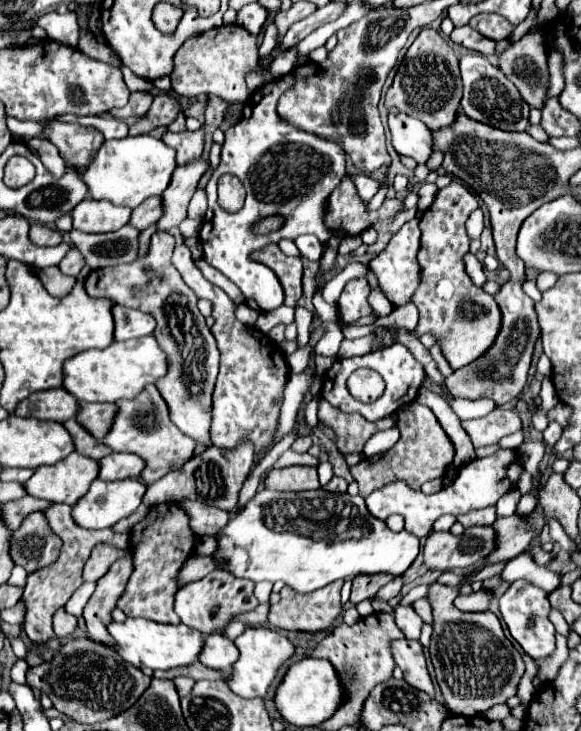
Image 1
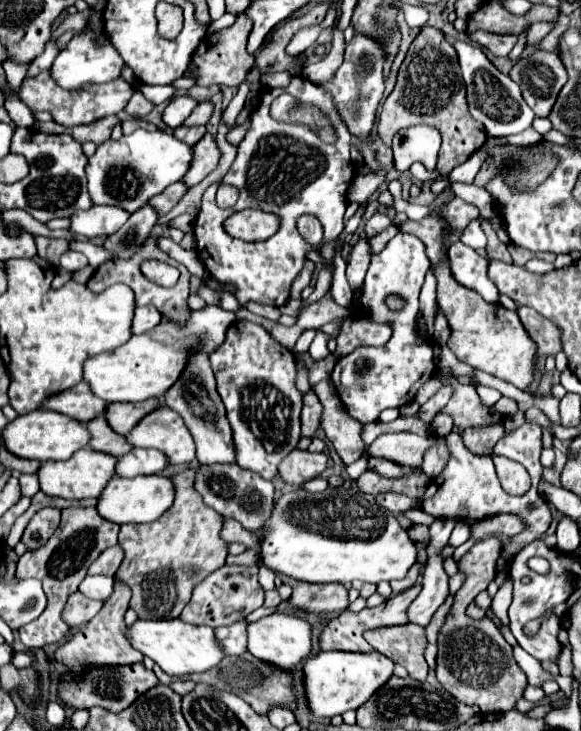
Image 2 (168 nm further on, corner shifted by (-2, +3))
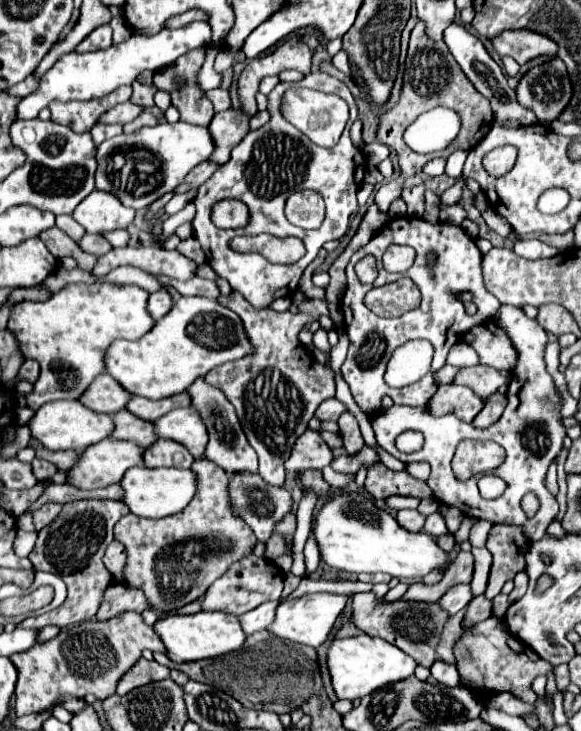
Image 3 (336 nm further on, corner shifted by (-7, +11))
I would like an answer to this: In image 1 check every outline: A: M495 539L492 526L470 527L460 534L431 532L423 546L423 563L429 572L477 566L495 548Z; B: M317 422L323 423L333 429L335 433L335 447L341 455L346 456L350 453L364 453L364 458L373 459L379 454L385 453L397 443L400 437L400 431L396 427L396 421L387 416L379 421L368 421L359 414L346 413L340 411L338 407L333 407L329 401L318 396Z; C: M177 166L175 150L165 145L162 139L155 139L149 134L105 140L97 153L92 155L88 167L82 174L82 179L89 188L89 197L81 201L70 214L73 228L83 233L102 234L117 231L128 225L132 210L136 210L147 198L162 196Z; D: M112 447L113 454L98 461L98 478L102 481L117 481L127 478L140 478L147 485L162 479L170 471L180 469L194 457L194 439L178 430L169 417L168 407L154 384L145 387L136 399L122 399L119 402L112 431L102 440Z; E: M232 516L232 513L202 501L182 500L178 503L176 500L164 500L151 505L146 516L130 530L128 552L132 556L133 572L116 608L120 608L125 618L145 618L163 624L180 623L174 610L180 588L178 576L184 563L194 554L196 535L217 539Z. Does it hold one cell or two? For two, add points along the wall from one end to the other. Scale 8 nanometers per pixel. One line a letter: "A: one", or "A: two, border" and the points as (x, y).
A: one
B: two, border (395, 426), (377, 431), (364, 444), (363, 451)
C: two, border (89, 197), (105, 200), (117, 205), (129, 206), (132, 209)
D: two, border (114, 452), (123, 451), (138, 454), (144, 461), (140, 477)
E: two, border (179, 503), (189, 517), (189, 526), (196, 534)

